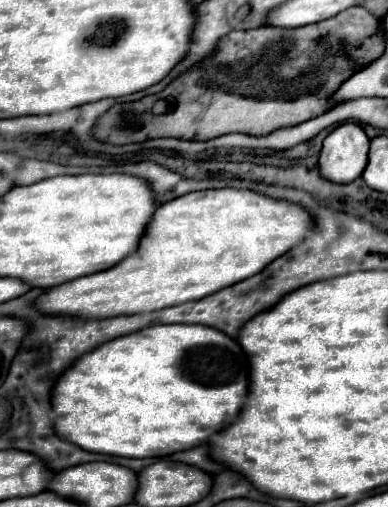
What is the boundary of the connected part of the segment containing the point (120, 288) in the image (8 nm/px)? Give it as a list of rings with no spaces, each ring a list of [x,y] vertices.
[[[209,189],[187,193],[157,207],[151,223],[147,223],[147,235],[143,235],[143,243],[139,243],[139,251],[135,251],[131,259],[123,259],[123,263],[119,263],[119,267],[111,267],[111,271],[99,271],[99,275],[87,275],[87,279],[75,279],[75,283],[63,283],[63,287],[47,289],[35,299],[35,307],[43,315],[101,319],[107,315],[135,315],[181,305],[185,301],[197,301],[207,297],[205,293],[211,295],[223,287],[239,283],[239,279],[243,281],[259,273],[279,255],[303,241],[305,231],[311,227],[311,215],[303,207],[287,201],[275,201],[247,189]]]

